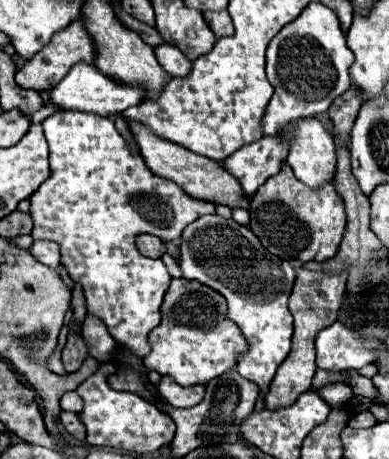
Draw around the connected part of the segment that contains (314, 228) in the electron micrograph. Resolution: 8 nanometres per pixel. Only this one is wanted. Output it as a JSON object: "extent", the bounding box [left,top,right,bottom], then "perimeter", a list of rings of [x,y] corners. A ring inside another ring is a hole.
{"extent":[248,162,346,262],"perimeter":[[[282,162],[280,172],[270,176],[250,198],[248,212],[250,228],[260,238],[262,246],[274,256],[290,262],[330,260],[338,252],[346,228],[346,210],[336,188],[332,184],[308,188],[294,176],[286,162]]]}

